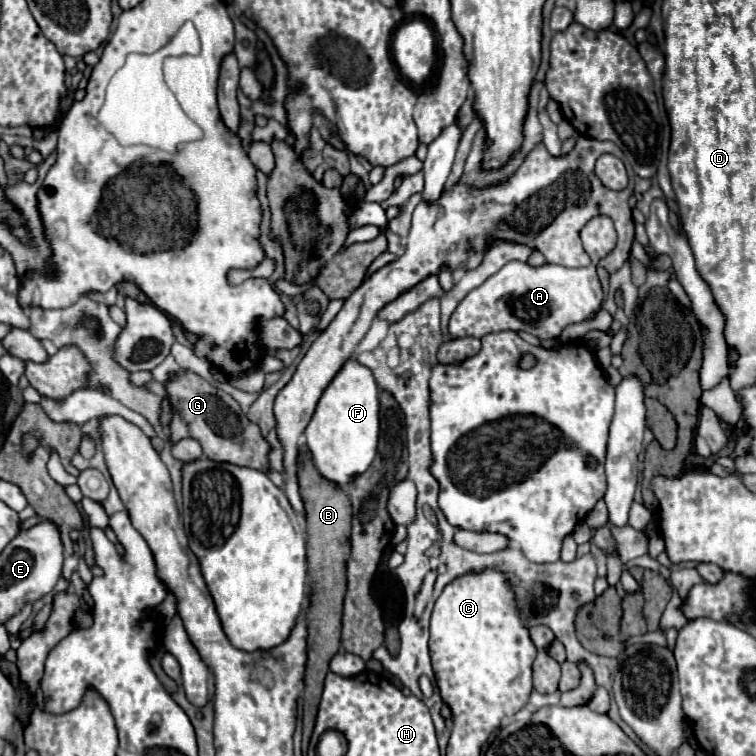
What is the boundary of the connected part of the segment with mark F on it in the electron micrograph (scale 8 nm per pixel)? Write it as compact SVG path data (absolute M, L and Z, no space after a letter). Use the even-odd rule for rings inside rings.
M349 357L333 381L323 391L313 419L307 429L307 447L313 453L313 461L317 471L345 487L355 475L367 471L377 455L379 441L379 389L373 373L361 365L357 359Z

